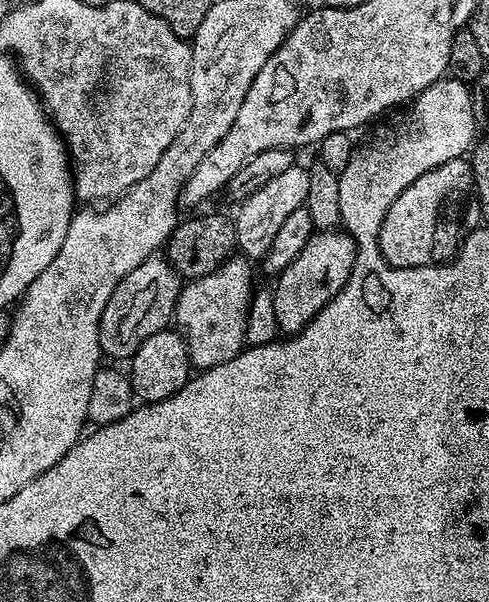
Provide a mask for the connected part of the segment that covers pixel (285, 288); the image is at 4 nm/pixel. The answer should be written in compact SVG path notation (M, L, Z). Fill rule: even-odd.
M317 231L307 239L307 247L295 255L295 259L284 271L276 278L277 286L272 286L275 319L278 320L280 332L285 335L292 335L299 332L331 299L345 291L347 279L353 276L355 259L357 258L357 244L353 238L344 231Z

